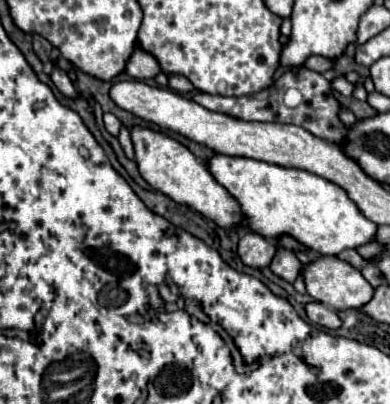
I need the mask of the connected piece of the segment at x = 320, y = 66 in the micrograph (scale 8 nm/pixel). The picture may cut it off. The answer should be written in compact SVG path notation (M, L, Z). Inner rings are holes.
M309 57L309 61L305 61L305 67L317 73L325 73L333 69L333 61L329 61L327 57Z

